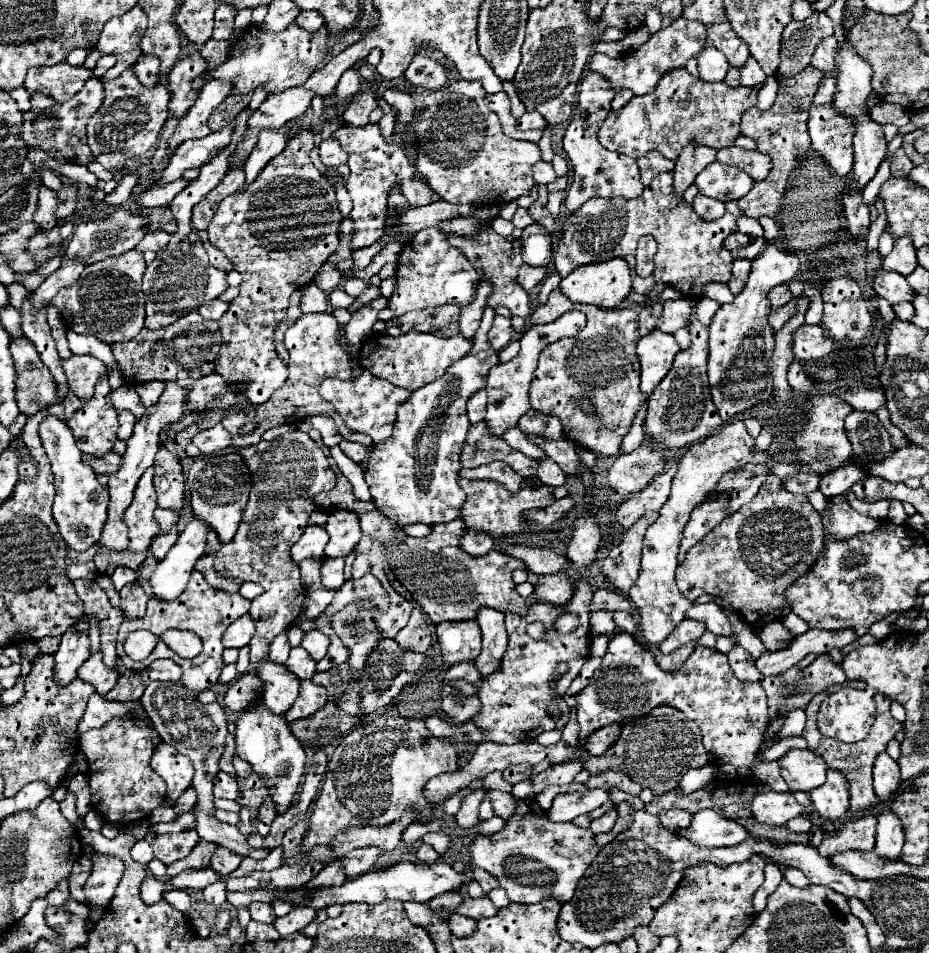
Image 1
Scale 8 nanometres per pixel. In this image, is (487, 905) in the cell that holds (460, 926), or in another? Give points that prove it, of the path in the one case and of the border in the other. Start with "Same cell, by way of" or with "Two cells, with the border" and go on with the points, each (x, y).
Two cells, with the border (455, 913), (460, 914), (461, 916), (467, 916), (467, 918), (473, 918), (473, 920), (477, 921)

